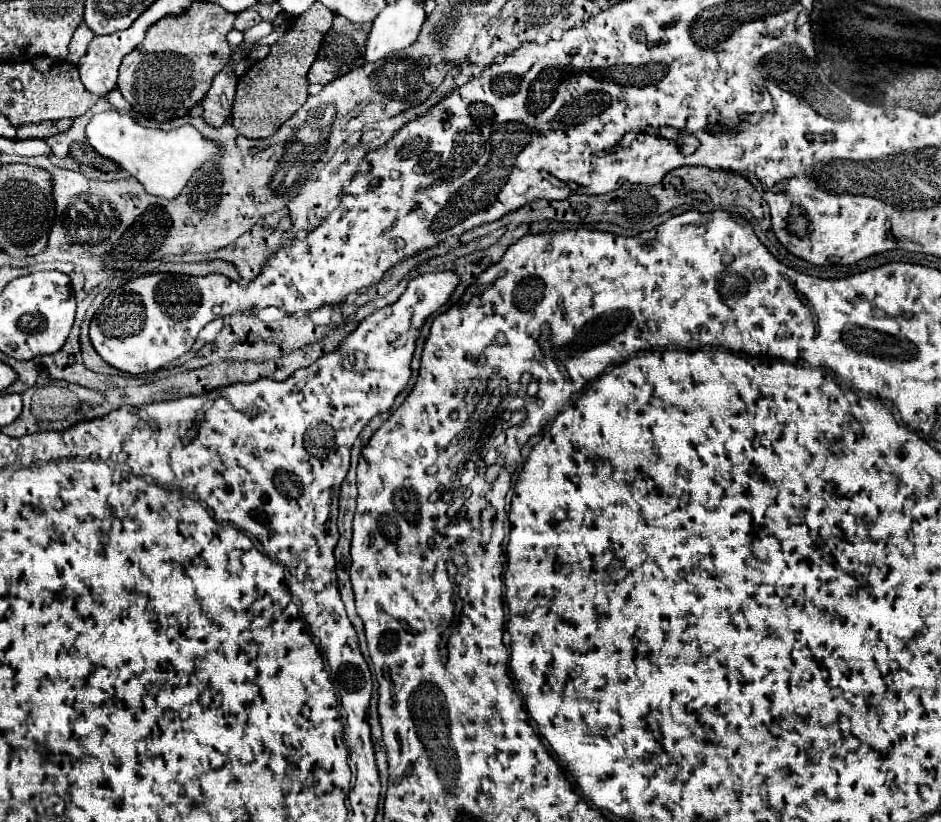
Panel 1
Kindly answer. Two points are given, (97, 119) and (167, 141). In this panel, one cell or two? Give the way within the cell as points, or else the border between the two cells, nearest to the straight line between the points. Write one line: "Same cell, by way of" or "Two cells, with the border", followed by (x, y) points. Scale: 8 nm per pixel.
Same cell, by way of (124, 143)

